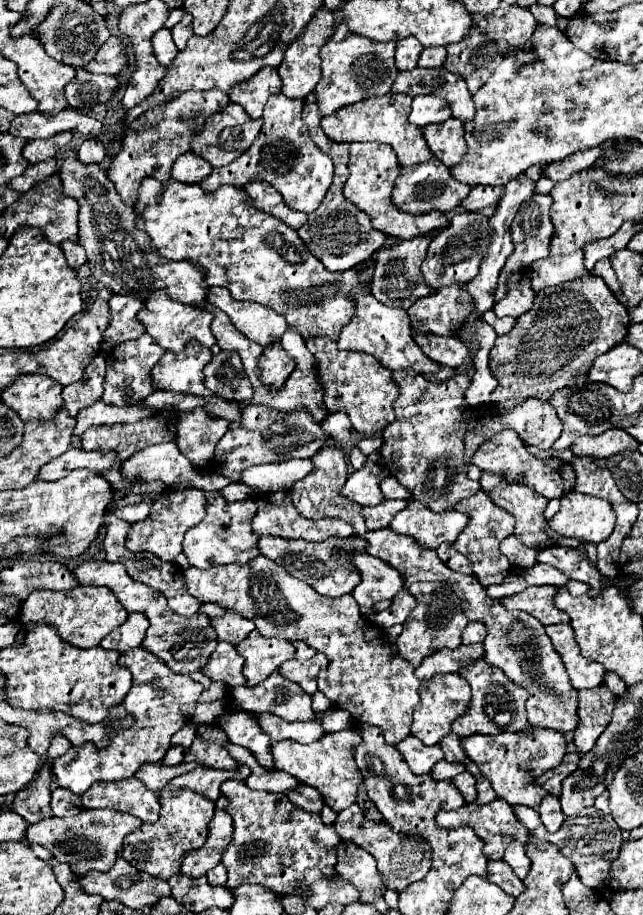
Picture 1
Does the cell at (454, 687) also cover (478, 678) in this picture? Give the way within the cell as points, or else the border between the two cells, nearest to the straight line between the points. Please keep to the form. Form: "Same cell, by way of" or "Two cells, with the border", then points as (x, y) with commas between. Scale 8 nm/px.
Two cells, with the border (451, 732), (452, 723), (458, 717), (461, 717), (464, 713), (467, 713), (471, 699), (471, 689), (469, 683), (465, 682), (465, 679), (459, 674)

